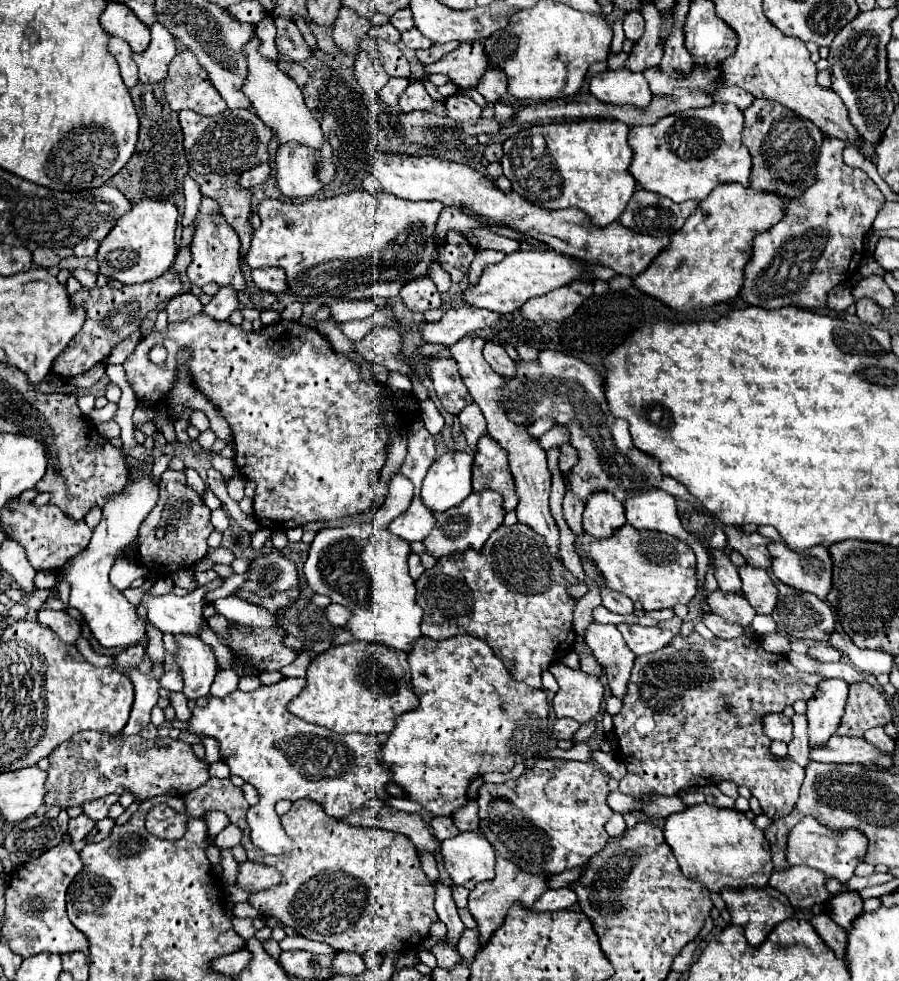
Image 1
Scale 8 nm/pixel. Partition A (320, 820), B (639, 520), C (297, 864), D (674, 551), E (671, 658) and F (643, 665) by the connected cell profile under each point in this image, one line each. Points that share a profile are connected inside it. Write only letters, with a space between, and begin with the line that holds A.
A C
B
D
E F

